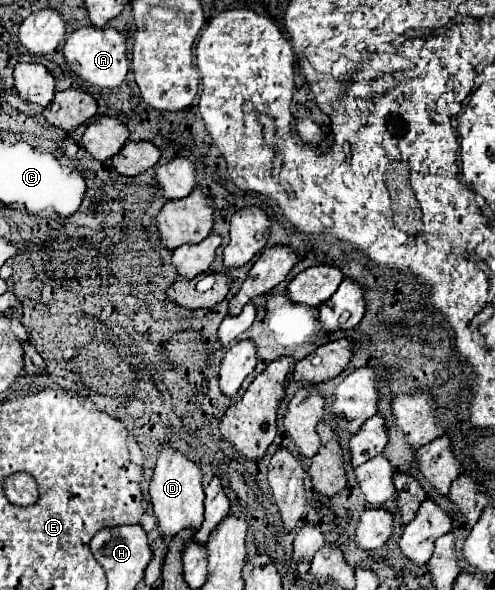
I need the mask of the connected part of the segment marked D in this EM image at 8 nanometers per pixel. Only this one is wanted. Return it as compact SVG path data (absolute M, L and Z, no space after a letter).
M164 450L156 462L154 476L150 480L150 502L158 518L158 532L162 538L174 538L186 528L190 528L194 534L204 518L204 488L200 468L176 450Z

